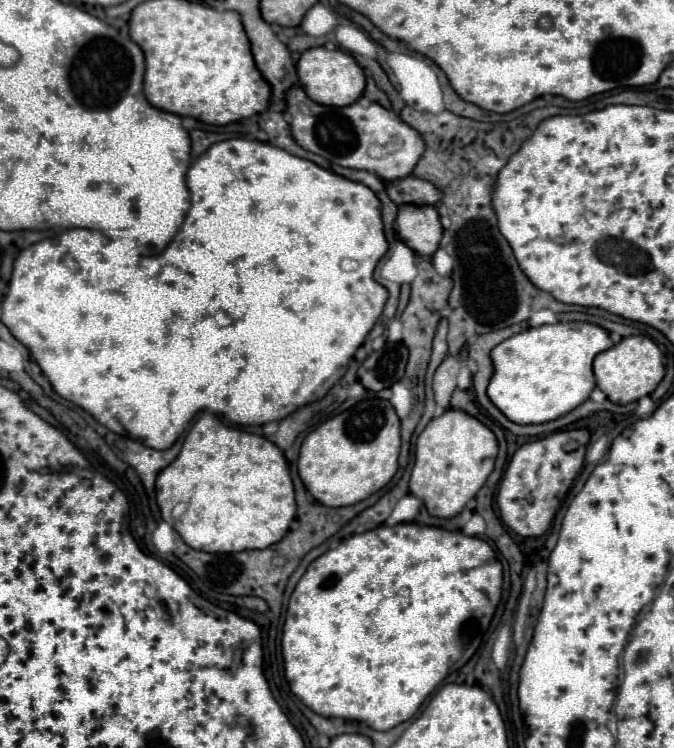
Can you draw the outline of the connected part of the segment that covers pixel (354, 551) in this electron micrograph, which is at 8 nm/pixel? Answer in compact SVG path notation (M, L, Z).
M399 523L393 527L377 527L371 531L365 531L361 535L353 535L347 541L343 541L339 547L323 553L319 559L315 559L301 581L297 583L291 599L289 609L285 617L283 627L283 667L287 669L287 683L289 689L315 713L323 717L341 717L349 721L367 723L375 731L389 731L395 725L411 719L421 703L433 693L433 689L451 673L461 669L479 649L483 635L491 623L491 617L495 613L495 607L501 599L501 563L495 561L495 551L489 543L485 543L479 537L467 537L459 531L445 531L439 527L421 527L415 523Z

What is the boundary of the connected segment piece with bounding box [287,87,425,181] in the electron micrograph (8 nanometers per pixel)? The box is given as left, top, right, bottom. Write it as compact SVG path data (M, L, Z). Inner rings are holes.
M293 87L287 93L287 113L291 115L293 139L307 151L313 151L331 163L351 169L365 169L379 175L385 181L407 177L421 153L425 151L423 137L411 127L405 125L393 111L381 107L379 103L353 103L347 107L325 107L315 101L309 101L307 93L301 87ZM371 147L387 147L389 153L381 157L369 155Z

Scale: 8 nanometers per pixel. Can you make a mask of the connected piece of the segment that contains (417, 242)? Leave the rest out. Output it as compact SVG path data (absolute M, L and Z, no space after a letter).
M399 205L395 223L401 241L415 253L431 257L437 251L443 227L433 205Z

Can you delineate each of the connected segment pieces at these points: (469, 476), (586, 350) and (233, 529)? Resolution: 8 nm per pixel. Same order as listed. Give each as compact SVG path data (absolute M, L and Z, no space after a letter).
M447 409L441 417L433 419L423 429L423 433L417 437L415 465L413 465L411 479L409 479L409 493L425 503L429 515L451 519L451 517L459 515L463 511L463 507L467 505L467 501L473 499L477 495L477 491L483 487L489 473L493 471L495 457L497 457L497 439L495 439L495 435L483 423L479 423L475 417L467 415L465 411Z
M581 321L541 325L535 329L521 331L491 349L489 355L493 361L493 375L487 385L487 397L513 423L535 425L535 423L555 421L589 399L589 393L595 389L595 377L591 369L593 359L597 353L609 349L611 345L613 341L605 329Z
M203 413L195 421L183 441L177 459L159 473L155 489L157 503L165 521L173 521L171 511L177 503L183 501L189 505L185 515L175 523L175 529L189 547L207 553L237 553L245 549L265 549L281 541L281 537L289 529L289 523L295 517L295 491L283 451L261 435L223 425L215 413Z

